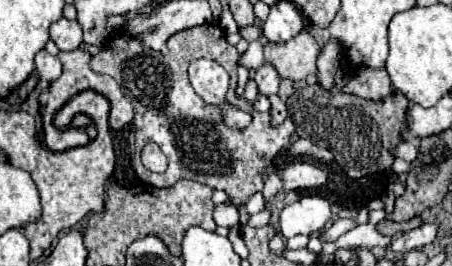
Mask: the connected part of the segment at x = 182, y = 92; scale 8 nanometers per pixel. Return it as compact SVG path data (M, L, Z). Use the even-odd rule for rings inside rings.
M202 24L202 26L194 26L194 28L188 28L188 30L182 30L178 34L174 34L170 40L168 40L168 52L162 54L162 52L152 52L152 50L144 50L142 44L136 40L136 38L130 38L130 36L124 36L124 34L116 34L112 40L110 40L110 46L106 46L100 54L92 56L92 70L96 72L104 72L104 74L110 74L112 78L118 80L118 84L122 86L122 92L124 96L132 102L134 106L134 132L136 132L136 154L134 154L134 172L138 174L138 178L146 184L152 184L154 188L168 188L172 184L176 184L178 180L182 178L188 178L188 180L196 180L200 184L206 184L210 188L216 188L216 190L224 190L228 194L228 200L232 206L240 206L240 204L246 204L246 200L260 192L264 188L264 180L262 180L262 170L272 164L272 160L276 158L276 154L284 148L290 146L290 138L292 134L296 132L294 124L292 124L292 118L286 118L280 126L272 126L272 116L270 112L258 112L254 110L252 104L248 104L244 98L236 96L236 64L238 64L238 52L234 46L230 46L224 38L224 30L220 26L214 26L214 24ZM198 58L208 58L208 60L216 60L218 64L222 64L228 74L230 74L230 90L228 90L228 96L226 100L246 112L252 114L252 124L238 132L238 130L232 130L228 126L224 126L222 122L222 116L220 112L214 108L214 106L208 106L202 98L196 96L196 92L192 90L190 82L188 82L188 64L198 60ZM150 142L156 142L162 152L166 154L168 158L168 170L164 174L154 174L150 172L148 168L142 166L140 162L140 150L144 144Z

